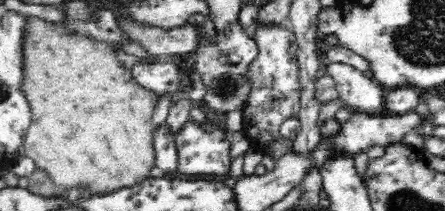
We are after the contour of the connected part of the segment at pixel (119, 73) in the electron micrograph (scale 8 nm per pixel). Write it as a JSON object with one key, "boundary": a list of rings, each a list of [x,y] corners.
{"boundary":[[[38,16],[24,17],[20,36],[22,82],[20,89],[30,105],[30,124],[22,152],[35,160],[60,186],[89,184],[100,194],[144,180],[155,164],[152,113],[159,92],[142,86],[118,58],[118,44],[113,35],[90,36],[65,21],[52,22]]]}

